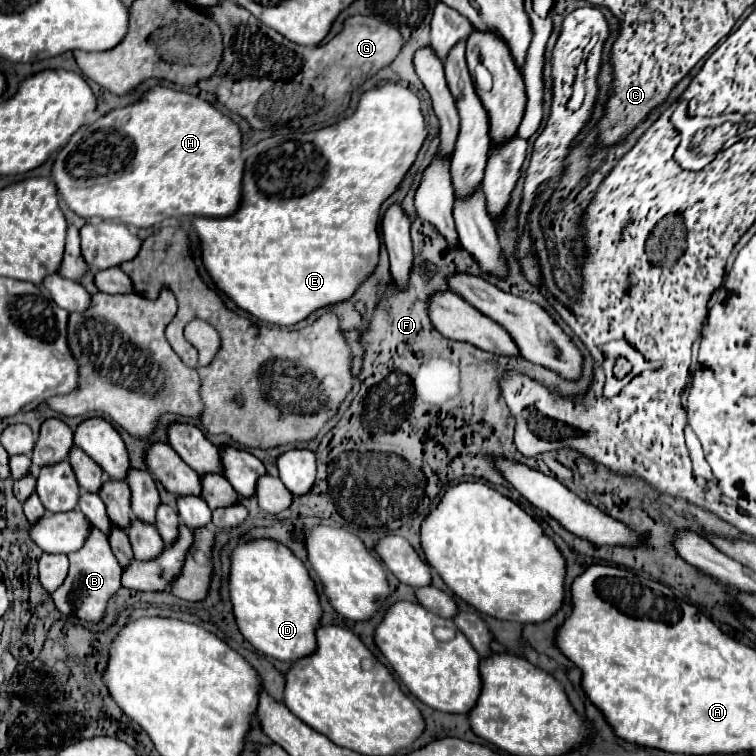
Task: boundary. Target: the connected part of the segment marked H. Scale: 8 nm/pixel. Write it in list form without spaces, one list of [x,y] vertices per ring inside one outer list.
[[[155,86],[137,104],[113,110],[101,120],[79,128],[59,152],[51,178],[77,216],[99,216],[127,226],[151,228],[167,218],[227,218],[235,214],[241,204],[243,164],[241,132],[231,118],[197,96]]]

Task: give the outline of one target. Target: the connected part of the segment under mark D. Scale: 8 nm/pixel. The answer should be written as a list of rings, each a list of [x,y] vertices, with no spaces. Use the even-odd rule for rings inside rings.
[[[263,538],[237,546],[231,562],[229,588],[237,626],[245,640],[259,652],[277,660],[297,662],[317,650],[315,630],[323,616],[319,594],[305,562],[285,544]]]

